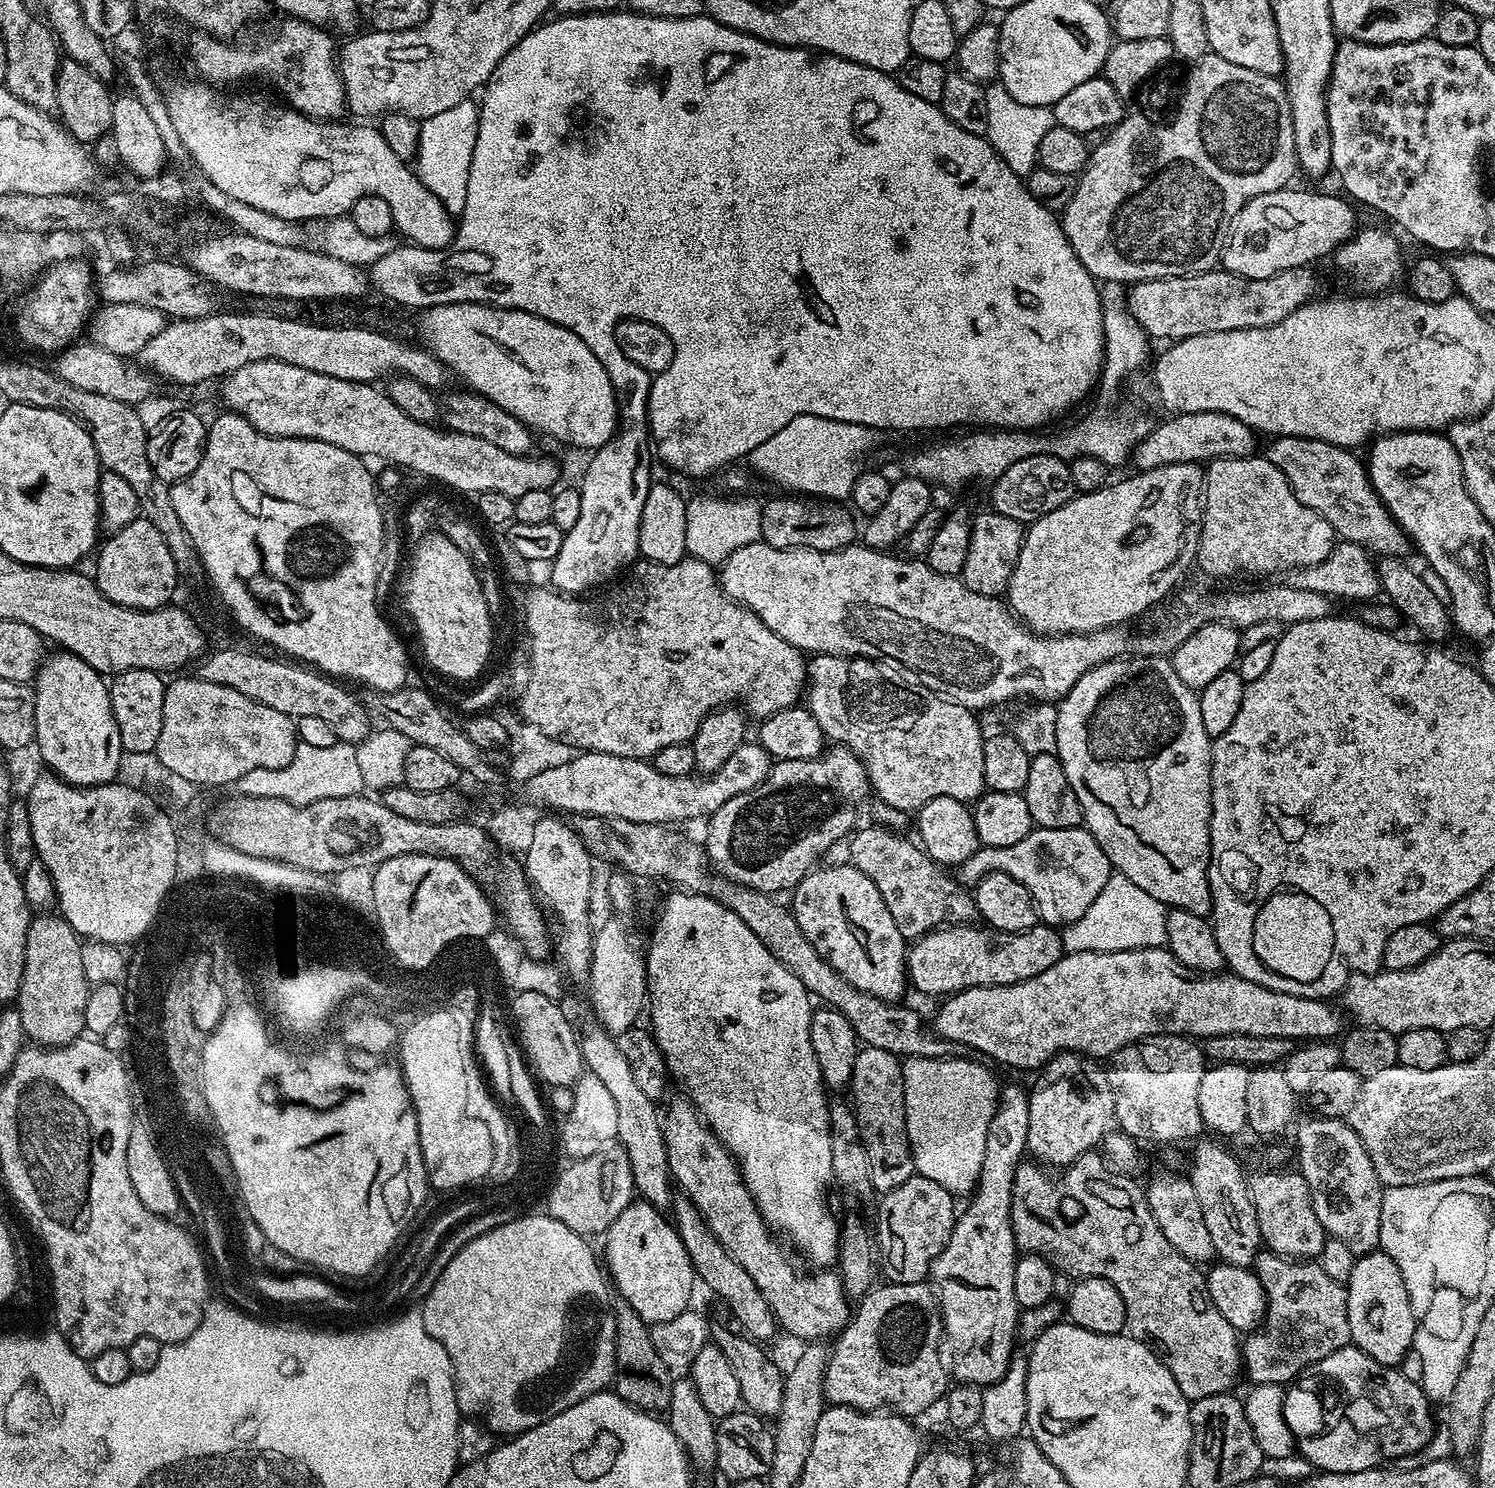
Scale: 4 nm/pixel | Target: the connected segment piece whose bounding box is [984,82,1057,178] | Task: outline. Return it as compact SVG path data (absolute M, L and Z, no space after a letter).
M992 82L984 89L986 98L986 115L988 131L986 139L994 146L994 150L1004 159L1006 166L1014 170L1021 178L1026 178L1032 169L1037 167L1038 146L1046 130L1056 127L1056 119L1052 116L1051 107L1026 106L1026 102L1018 102L1018 98L1010 98L1010 94L999 82Z

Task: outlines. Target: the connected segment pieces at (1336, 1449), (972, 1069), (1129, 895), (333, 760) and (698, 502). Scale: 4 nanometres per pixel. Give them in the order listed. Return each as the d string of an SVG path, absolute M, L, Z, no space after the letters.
M1355 1346L1334 1350L1334 1354L1322 1358L1317 1364L1312 1364L1306 1371L1300 1373L1291 1384L1287 1385L1284 1393L1284 1417L1286 1426L1290 1426L1292 1437L1296 1440L1295 1451L1301 1452L1313 1464L1313 1469L1322 1472L1361 1472L1381 1467L1382 1461L1396 1462L1399 1461L1396 1460L1399 1456L1408 1456L1411 1452L1422 1451L1432 1440L1432 1412L1428 1407L1430 1407L1428 1395L1420 1389L1419 1384L1410 1382L1410 1378L1402 1375L1399 1367L1374 1362L1374 1358L1370 1358L1370 1354L1366 1354L1361 1348Z
M908 1058L903 1061L904 1065L904 1121L908 1127L908 1143L912 1145L912 1167L919 1175L930 1178L930 1182L938 1182L938 1186L942 1186L948 1192L959 1194L971 1193L976 1187L977 1180L980 1179L980 1171L982 1170L982 1158L986 1154L986 1130L990 1126L990 1118L996 1109L996 1098L998 1095L998 1083L992 1077L992 1072L988 1068L983 1068L980 1064L975 1064L972 1060L964 1060L965 1058L945 1058L943 1060L935 1060L934 1058Z
M1113 871L1102 894L1090 902L1090 910L1078 918L1078 922L1063 929L1065 953L1069 952L1117 952L1118 950L1138 950L1139 948L1163 948L1166 938L1166 918L1168 908L1158 898L1150 898L1146 890L1134 886L1130 878Z
M337 741L334 746L326 746L325 749L298 742L294 756L286 767L278 770L250 770L249 774L237 781L237 791L245 796L282 798L296 805L308 805L324 798L361 795L365 789L366 770L356 749L355 745L344 741Z
M746 497L692 498L687 501L685 548L689 557L719 566L735 550L761 541L761 505Z

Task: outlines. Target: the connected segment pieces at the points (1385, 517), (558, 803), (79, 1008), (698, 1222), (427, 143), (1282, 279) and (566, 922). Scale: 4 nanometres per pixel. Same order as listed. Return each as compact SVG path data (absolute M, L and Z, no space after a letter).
M1277 436L1267 441L1266 458L1290 482L1290 490L1302 506L1310 506L1336 531L1341 541L1360 544L1369 553L1379 557L1407 557L1410 541L1407 534L1398 526L1398 522L1388 512L1380 495L1372 489L1365 461L1356 457L1355 451L1339 448L1336 444L1322 442L1314 438L1297 436Z
M746 742L722 762L722 766L717 772L711 773L707 778L697 778L695 775L683 776L682 778L673 778L666 774L661 774L654 770L649 761L621 758L617 755L608 755L605 752L580 752L570 761L554 766L546 770L541 770L540 774L530 777L523 781L524 787L523 799L540 808L556 808L566 812L572 812L571 815L598 816L604 819L618 819L639 824L679 824L682 820L696 820L713 816L730 798L738 798L738 794L746 794L754 790L768 776L768 771L772 769L773 759L769 756L762 745L758 742Z
M59 914L33 915L32 925L26 934L26 966L22 970L22 986L18 1007L22 1014L25 1037L40 1046L59 1048L77 1039L85 1031L83 1015L90 983L82 970L82 940Z
M680 1194L677 1195L670 1206L672 1211L672 1224L676 1232L682 1238L682 1246L686 1246L686 1254L690 1254L692 1271L696 1273L697 1281L702 1285L705 1284L726 1307L732 1311L732 1316L738 1323L744 1327L743 1331L751 1336L757 1342L765 1342L771 1338L775 1332L778 1332L776 1316L770 1310L762 1290L754 1286L754 1278L734 1262L734 1258L724 1249L722 1242L714 1238L710 1226L702 1218L702 1214L690 1202L688 1197Z
M475 99L458 102L442 114L434 114L420 126L420 141L414 161L414 171L451 214L463 212L466 206L466 186L470 183L470 162L474 158L474 142L478 138L480 110Z
M1311 267L1291 268L1276 272L1270 278L1242 278L1223 270L1195 272L1193 276L1160 276L1156 280L1140 280L1127 289L1130 314L1146 330L1149 337L1175 342L1207 332L1265 328L1290 318L1294 310L1309 303L1317 295L1316 276Z
M548 816L541 817L537 823L534 839L522 858L522 867L533 891L549 915L559 919L560 933L555 933L552 938L555 959L565 975L580 984L587 981L592 965L594 931L589 920L589 900L594 884L592 864L594 858L575 829L569 823L566 825L560 819Z

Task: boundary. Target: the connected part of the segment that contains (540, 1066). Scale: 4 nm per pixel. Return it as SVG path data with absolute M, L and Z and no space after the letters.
M517 991L511 997L514 1002L514 1012L520 1018L519 1026L524 1028L524 1036L518 1041L523 1055L526 1057L527 1063L530 1065L531 1071L535 1073L541 1081L545 1080L545 1085L557 1088L558 1086L566 1086L572 1088L576 1081L580 1079L585 1071L583 1054L580 1052L580 1041L578 1039L577 1029L572 1029L572 1024L568 1021L568 1016L559 1007L557 1001L546 998L546 994L538 994L537 992Z

